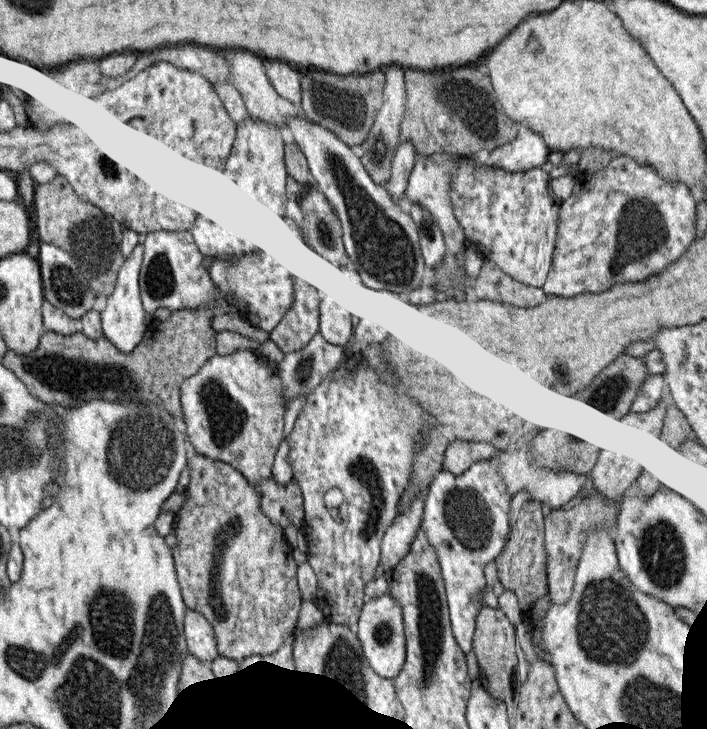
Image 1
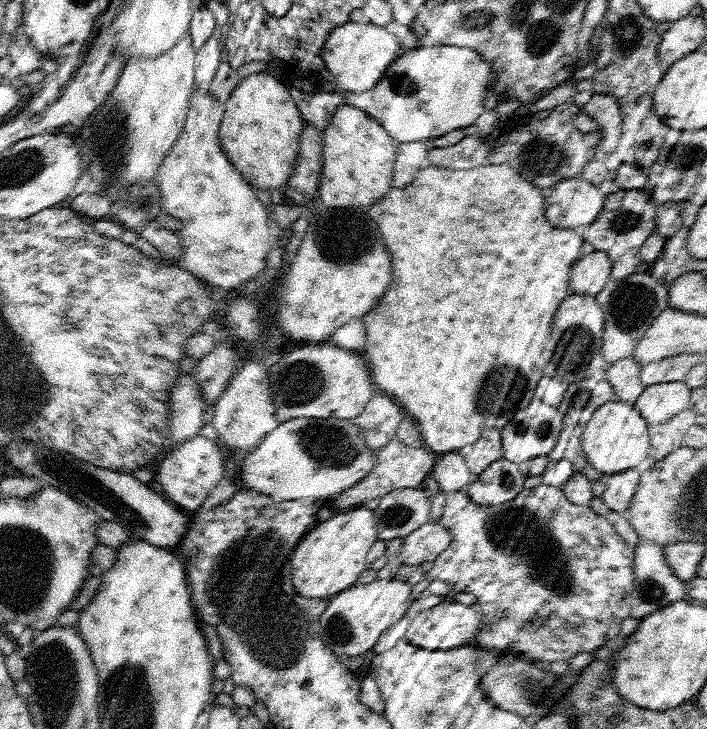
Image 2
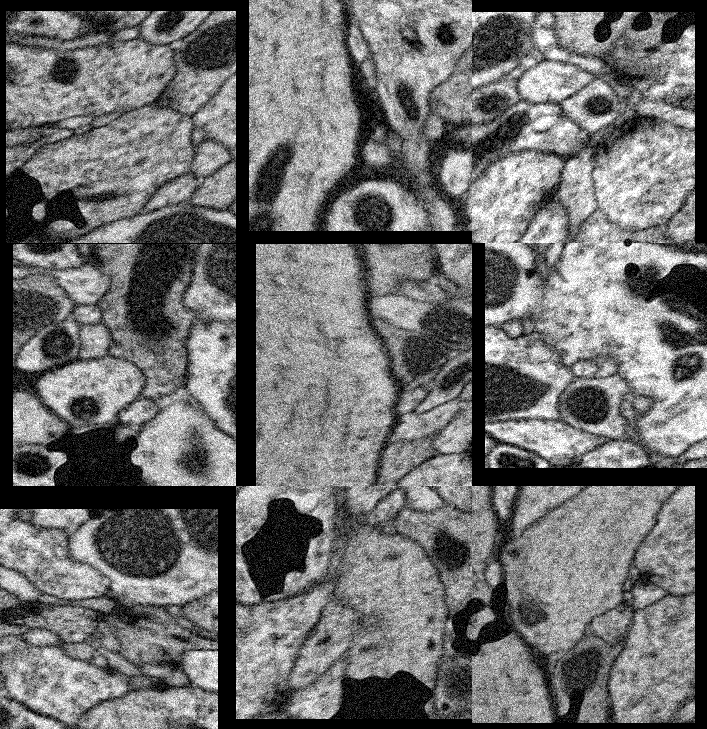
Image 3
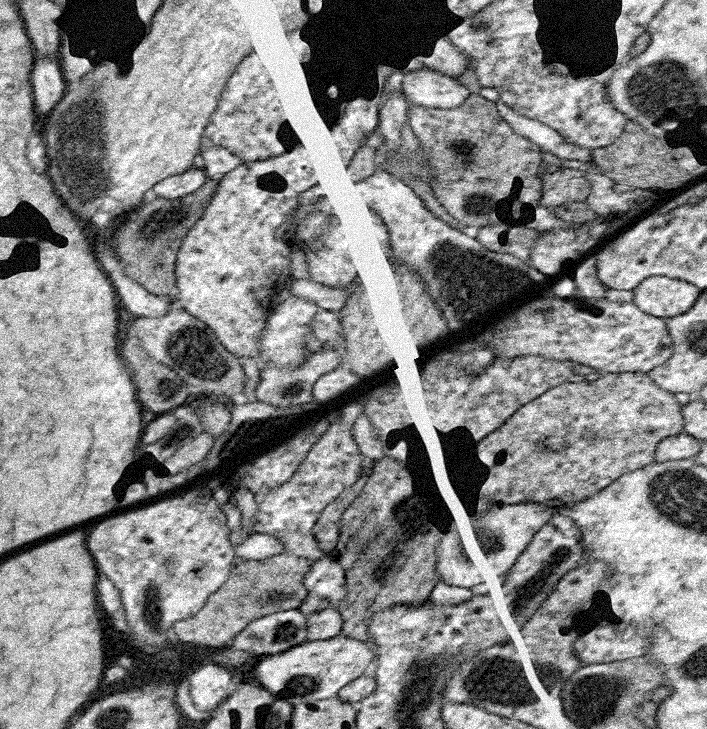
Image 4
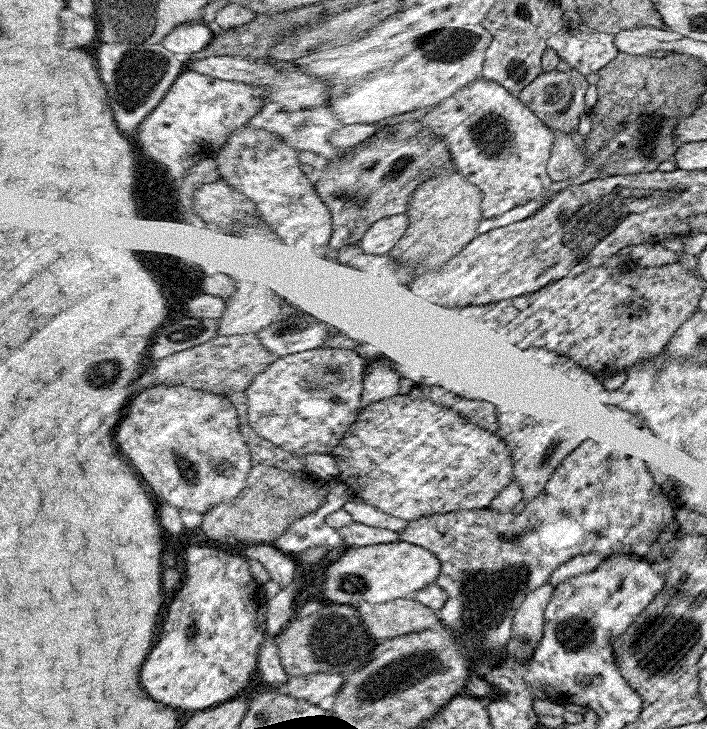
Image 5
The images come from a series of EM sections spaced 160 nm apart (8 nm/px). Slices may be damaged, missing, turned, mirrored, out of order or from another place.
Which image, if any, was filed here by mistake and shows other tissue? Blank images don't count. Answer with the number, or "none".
2

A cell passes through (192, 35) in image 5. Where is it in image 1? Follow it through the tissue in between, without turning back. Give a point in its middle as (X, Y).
(526, 154)

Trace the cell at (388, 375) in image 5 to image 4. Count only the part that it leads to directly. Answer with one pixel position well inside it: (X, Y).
(288, 513)

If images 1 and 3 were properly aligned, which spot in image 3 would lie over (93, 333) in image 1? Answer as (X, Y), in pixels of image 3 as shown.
(98, 309)

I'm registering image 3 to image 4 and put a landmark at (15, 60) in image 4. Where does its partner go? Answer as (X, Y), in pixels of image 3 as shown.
(481, 490)

